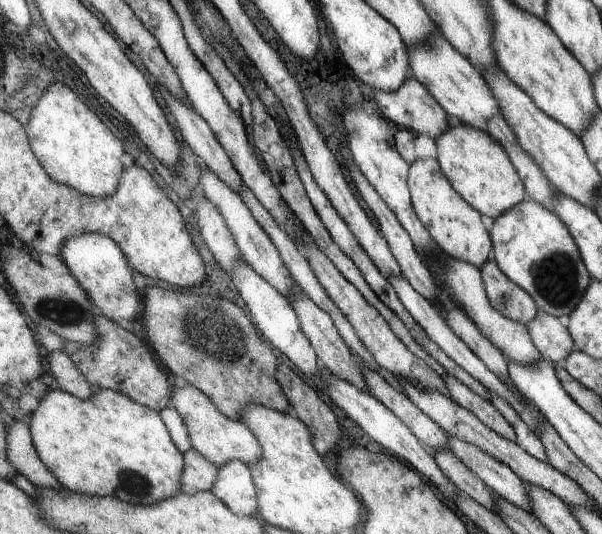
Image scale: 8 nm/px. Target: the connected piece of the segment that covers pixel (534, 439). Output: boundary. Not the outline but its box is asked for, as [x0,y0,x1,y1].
[490,392,547,461]

